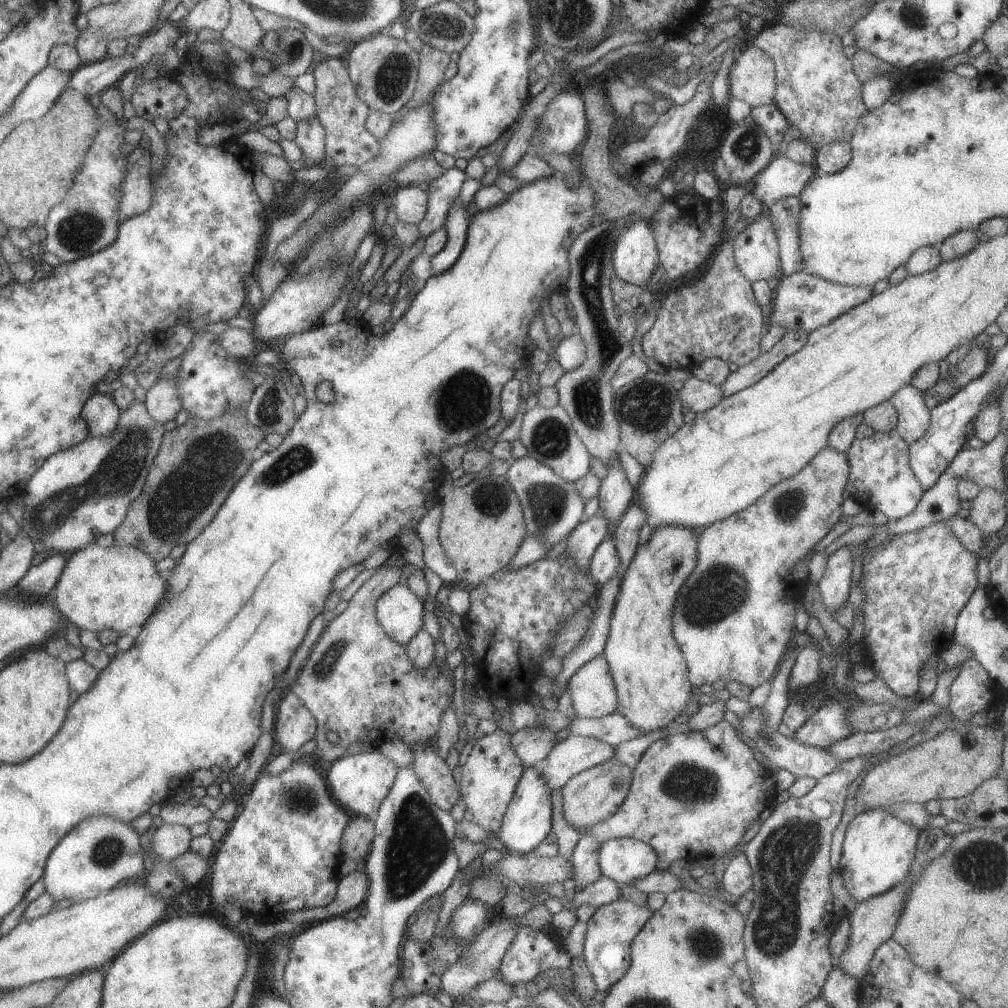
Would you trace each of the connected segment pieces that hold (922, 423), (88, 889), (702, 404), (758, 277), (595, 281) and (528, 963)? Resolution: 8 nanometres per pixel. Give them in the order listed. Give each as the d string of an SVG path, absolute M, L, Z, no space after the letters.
M910 384L889 398L899 414L896 429L909 445L922 438L931 423L931 410L922 395L923 393Z
M93 816L80 821L70 832L52 849L44 871L45 892L54 900L70 898L75 903L95 896L114 888L120 880L134 881L146 872L144 863L146 856L140 847L140 836L130 823L118 820L111 816Z
M694 376L683 384L678 394L683 404L695 413L707 411L723 398L720 386L711 385Z
M768 210L753 218L732 241L738 268L752 283L784 278L779 238Z
M632 213L621 219L603 221L601 224L596 224L596 226L590 227L581 235L578 235L568 251L571 275L563 288L564 293L569 298L569 302L572 303L573 314L576 317L574 322L575 332L580 334L584 339L587 348L587 357L578 368L565 371L560 380L556 382L555 387L558 391L559 404L566 410L568 416L570 416L574 430L590 451L591 456L597 458L605 465L616 459L623 449L621 444L621 426L614 410L615 389L611 382L620 364L630 355L634 354L633 346L619 331L619 316L616 314L617 306L615 305L611 291L611 280L615 276L612 259L617 240L620 238L621 233L624 232L624 229L627 228L627 223L636 221L638 218L641 218L641 216Z
M524 925L517 932L516 938L502 957L499 968L499 975L501 976L499 978L505 983L514 986L518 982L534 981L538 974L544 973L548 968L563 968L568 973L571 959L567 951L559 943L554 942L548 934Z

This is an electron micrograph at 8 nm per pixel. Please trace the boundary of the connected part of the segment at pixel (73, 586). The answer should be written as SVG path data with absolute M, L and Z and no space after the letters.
M90 543L68 555L52 590L53 602L79 630L99 633L112 629L124 636L133 626L142 628L165 597L166 575L158 573L155 564L151 556L133 546L118 547L114 544L103 547Z

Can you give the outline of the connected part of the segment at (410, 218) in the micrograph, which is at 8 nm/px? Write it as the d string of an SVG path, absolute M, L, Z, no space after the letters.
M402 185L392 204L398 220L419 225L427 213L427 188L419 185Z

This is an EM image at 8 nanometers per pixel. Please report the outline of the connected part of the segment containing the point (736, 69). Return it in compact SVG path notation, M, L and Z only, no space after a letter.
M749 43L729 72L730 96L745 100L751 107L770 105L777 80L773 58Z

